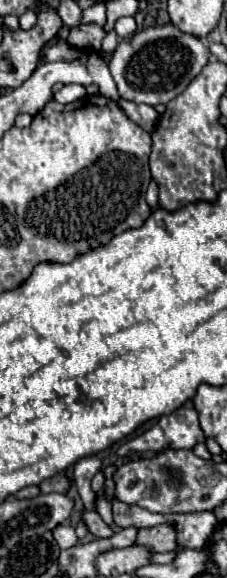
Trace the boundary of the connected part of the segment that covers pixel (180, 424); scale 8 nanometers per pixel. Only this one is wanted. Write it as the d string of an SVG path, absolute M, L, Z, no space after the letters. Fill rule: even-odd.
M188 400L182 408L172 414L160 416L158 424L146 430L144 434L124 442L117 450L120 457L128 456L132 452L143 453L146 450L162 452L168 448L194 448L198 442L206 442L206 436L198 422L198 412L194 410L192 400Z

